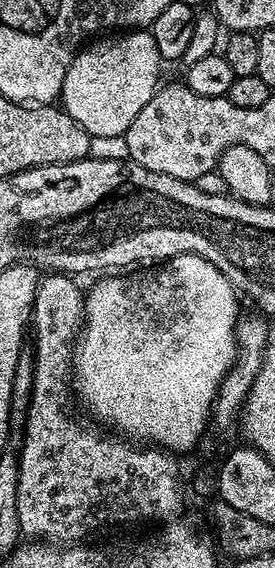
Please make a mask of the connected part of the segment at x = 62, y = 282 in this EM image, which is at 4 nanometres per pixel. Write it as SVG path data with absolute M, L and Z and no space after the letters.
M45 276L40 278L31 310L34 387L30 395L23 447L18 457L18 515L22 534L45 543L81 543L84 537L108 525L133 525L136 521L153 520L165 523L176 518L181 509L178 458L164 449L142 447L129 439L112 441L108 432L100 433L84 425L73 414L71 370L74 368L75 346L85 324L85 293L73 282L76 280L72 276Z

